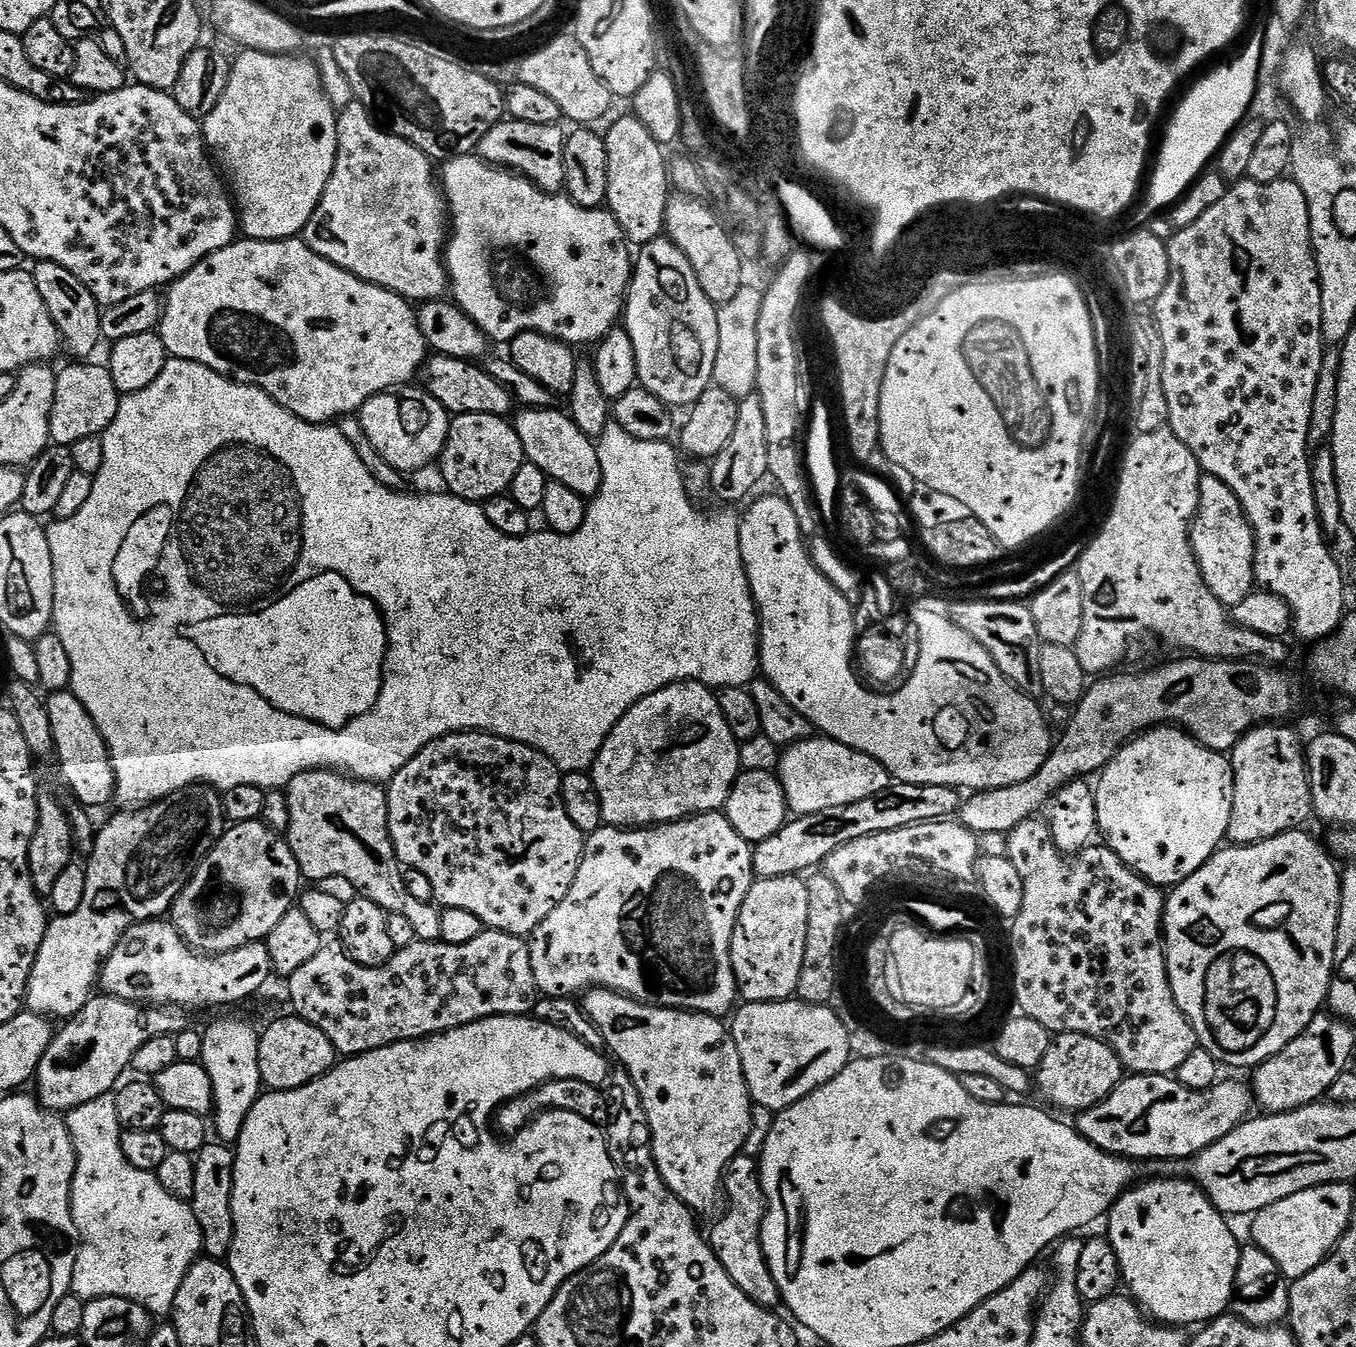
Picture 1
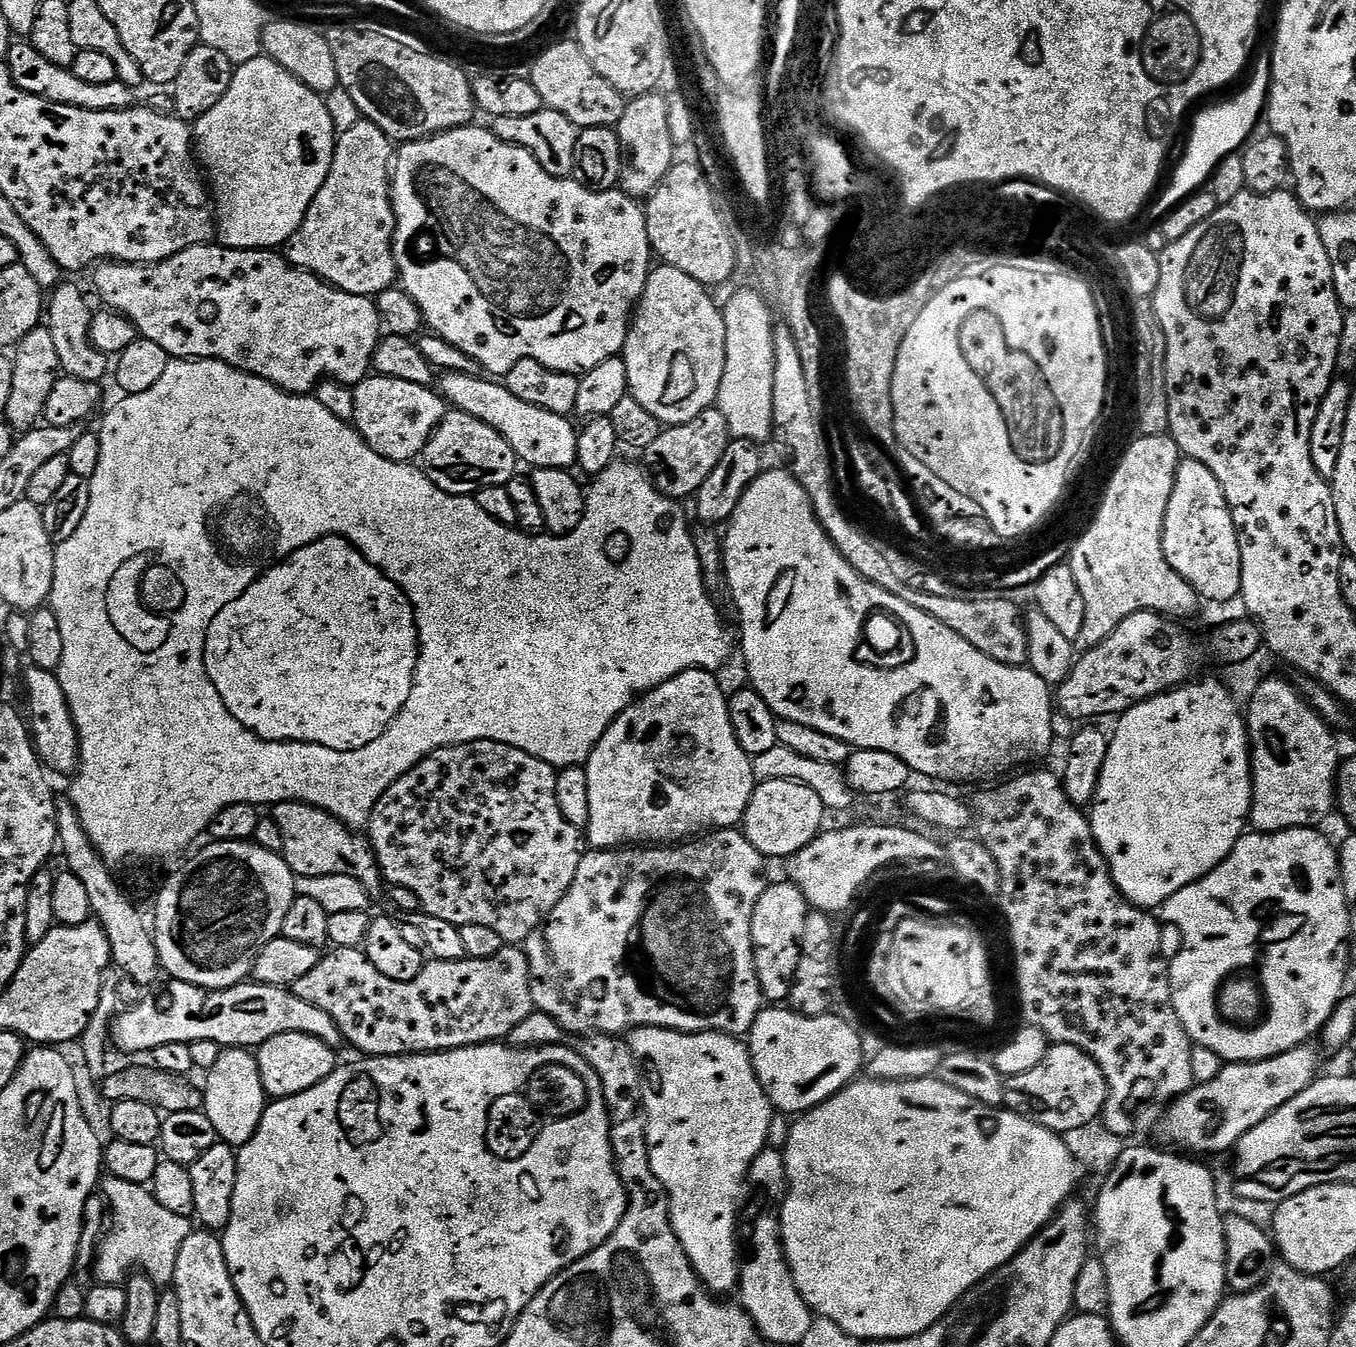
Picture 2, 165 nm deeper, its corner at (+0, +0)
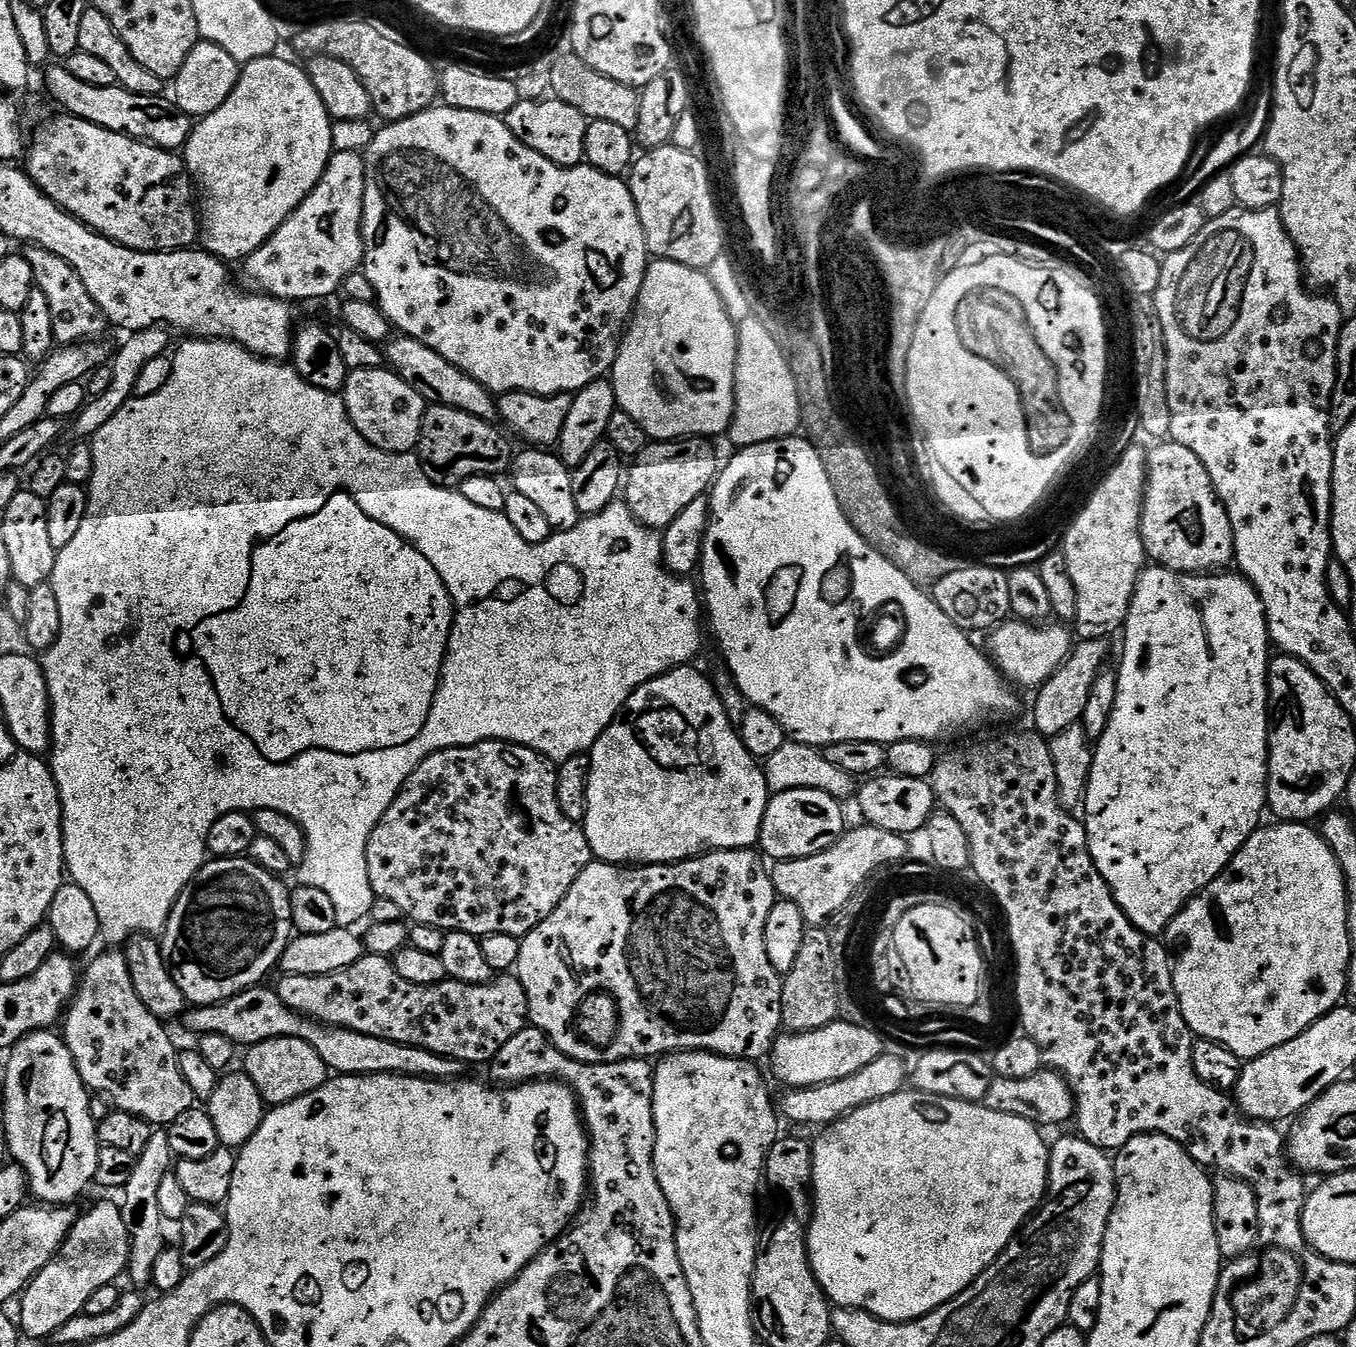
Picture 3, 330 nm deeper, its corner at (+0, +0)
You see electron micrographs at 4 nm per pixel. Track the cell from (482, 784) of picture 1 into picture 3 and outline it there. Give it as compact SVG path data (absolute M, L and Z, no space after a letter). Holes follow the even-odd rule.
M487 740L465 748L447 748L426 757L416 767L414 774L410 774L386 814L382 814L366 846L366 870L370 874L370 886L376 897L381 896L389 902L395 902L398 910L402 910L409 921L454 932L465 932L477 938L490 934L510 934L523 938L533 932L547 916L554 914L562 898L566 898L570 886L574 886L578 874L582 874L582 870L586 870L586 866L593 863L593 860L583 827L577 821L566 818L566 814L562 814L553 761L526 746L511 744L505 740Z

